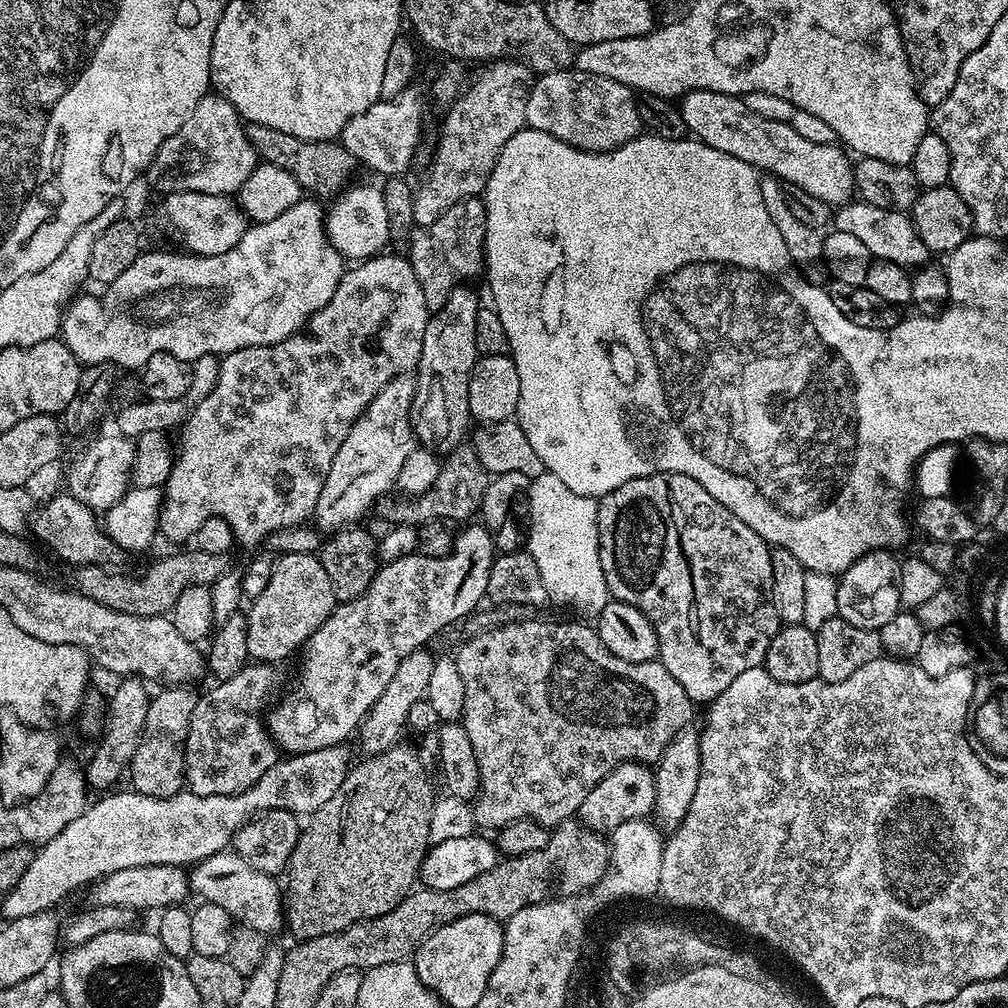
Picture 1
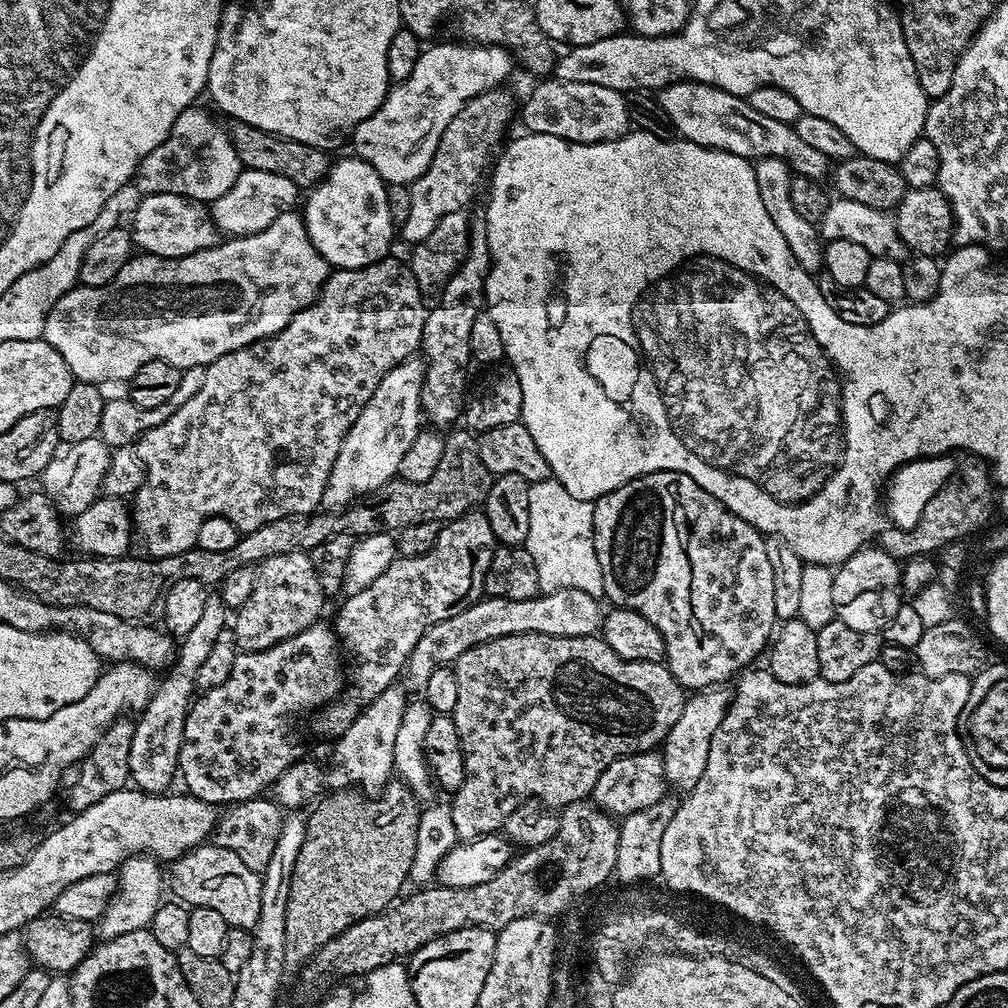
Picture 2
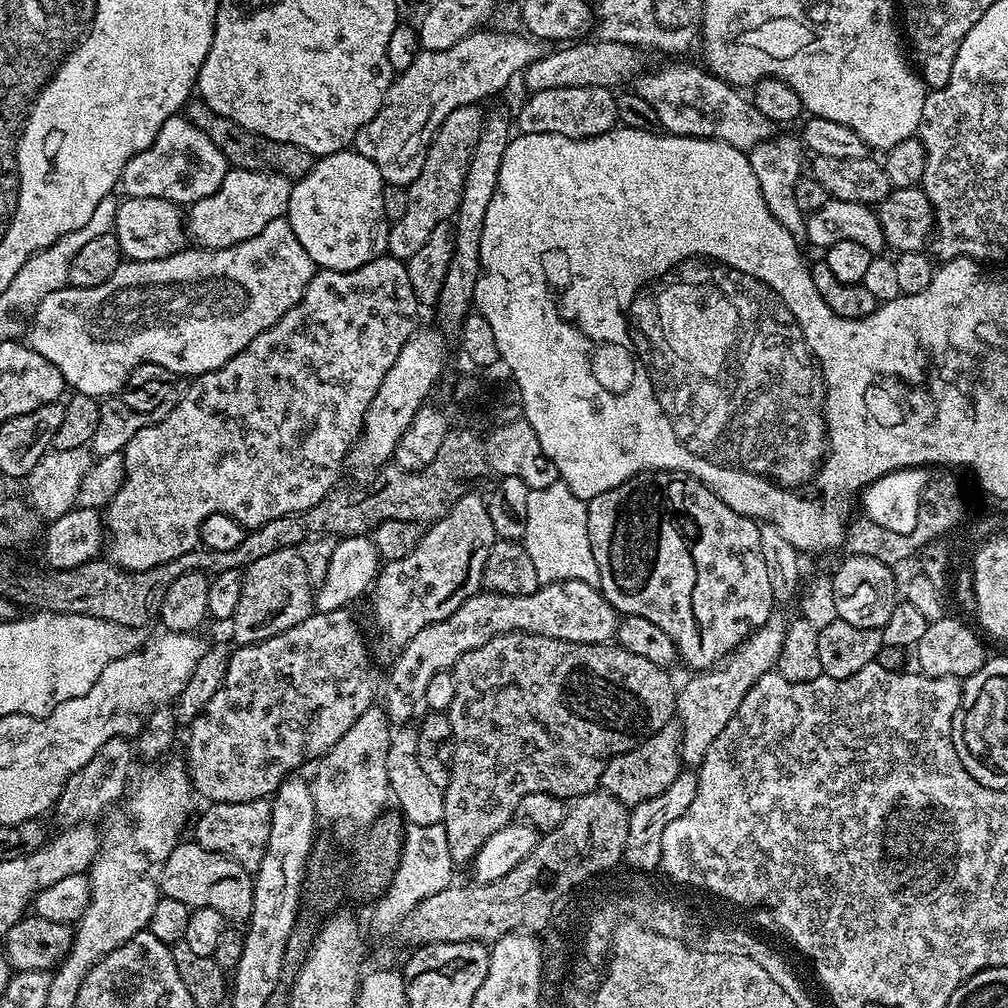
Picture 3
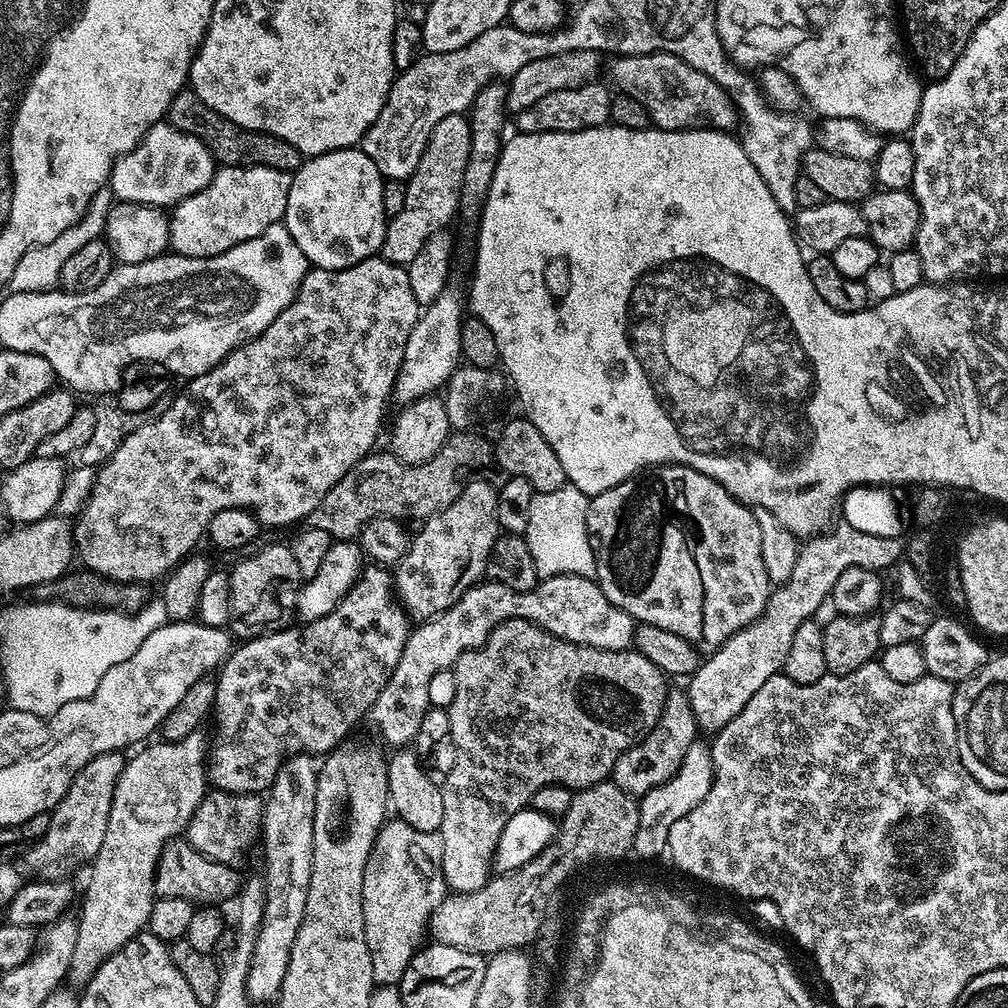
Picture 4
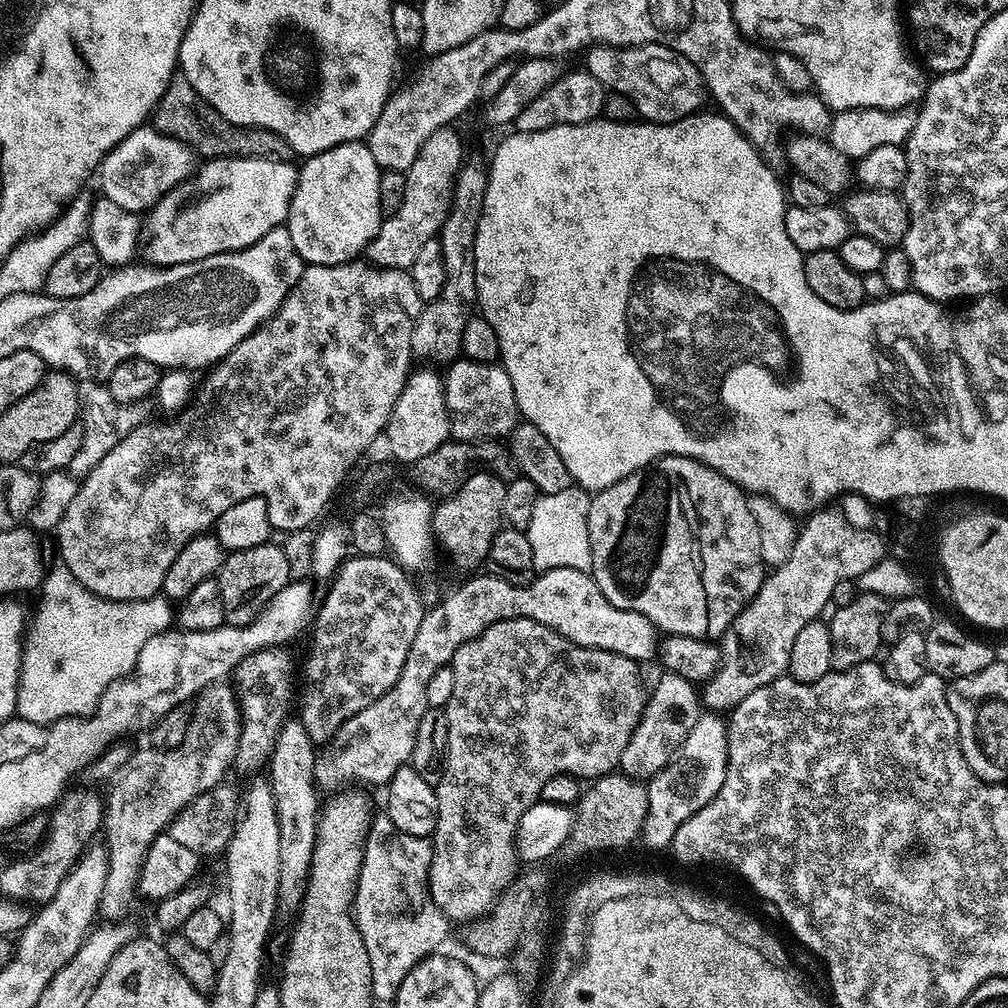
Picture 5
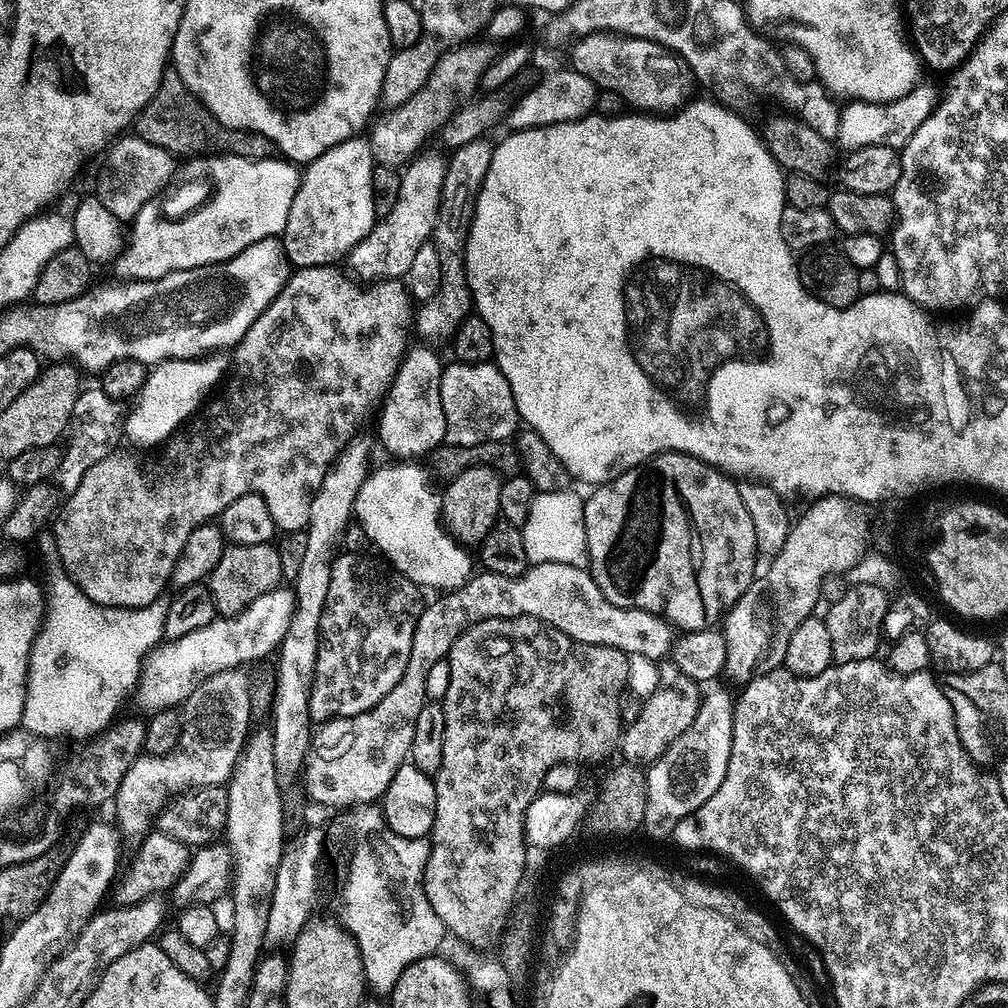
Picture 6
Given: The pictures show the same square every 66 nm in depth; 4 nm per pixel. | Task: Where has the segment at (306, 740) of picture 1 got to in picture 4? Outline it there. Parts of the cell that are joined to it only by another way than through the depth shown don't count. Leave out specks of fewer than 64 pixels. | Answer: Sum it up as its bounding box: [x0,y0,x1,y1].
[394,478,502,622]

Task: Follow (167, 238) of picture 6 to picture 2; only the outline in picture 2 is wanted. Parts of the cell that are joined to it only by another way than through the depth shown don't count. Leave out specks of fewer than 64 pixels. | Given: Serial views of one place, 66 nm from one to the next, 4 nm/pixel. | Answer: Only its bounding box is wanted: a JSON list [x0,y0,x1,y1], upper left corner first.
[211,168,298,238]

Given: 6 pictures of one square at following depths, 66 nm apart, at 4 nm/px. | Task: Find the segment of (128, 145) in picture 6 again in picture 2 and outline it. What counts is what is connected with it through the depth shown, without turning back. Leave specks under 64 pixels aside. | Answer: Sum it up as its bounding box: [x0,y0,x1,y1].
[134,106,242,202]

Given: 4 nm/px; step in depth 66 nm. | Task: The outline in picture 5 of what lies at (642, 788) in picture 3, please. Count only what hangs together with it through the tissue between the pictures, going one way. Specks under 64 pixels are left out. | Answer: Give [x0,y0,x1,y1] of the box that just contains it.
[619,671,702,782]

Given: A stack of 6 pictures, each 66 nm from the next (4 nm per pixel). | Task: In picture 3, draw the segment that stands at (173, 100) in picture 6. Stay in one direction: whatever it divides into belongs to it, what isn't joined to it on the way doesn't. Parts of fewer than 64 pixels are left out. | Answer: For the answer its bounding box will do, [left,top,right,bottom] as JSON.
[186,98,313,182]

